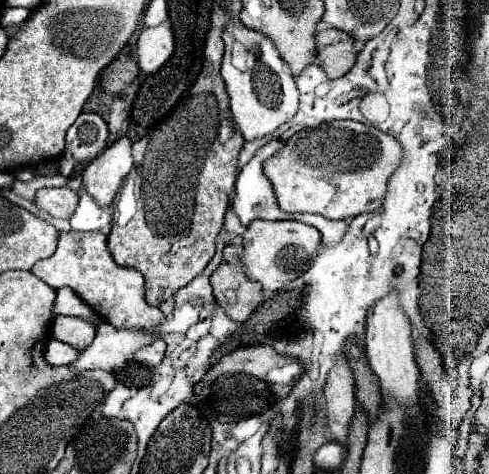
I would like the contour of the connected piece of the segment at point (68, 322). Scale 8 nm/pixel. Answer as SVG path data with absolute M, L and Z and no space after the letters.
M57 316L51 327L52 338L73 344L73 348L77 348L79 352L85 350L93 342L95 332L97 330L93 324L79 318L71 318L71 316Z

